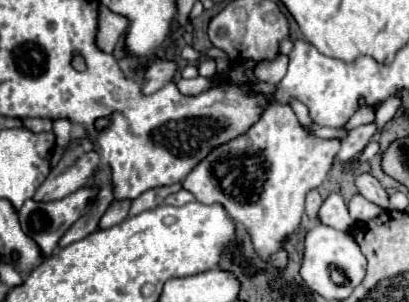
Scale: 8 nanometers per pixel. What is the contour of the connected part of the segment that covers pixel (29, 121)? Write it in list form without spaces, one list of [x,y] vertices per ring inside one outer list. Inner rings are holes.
[[[26,118],[22,120],[23,126],[35,133],[52,131],[52,121],[44,118]]]

